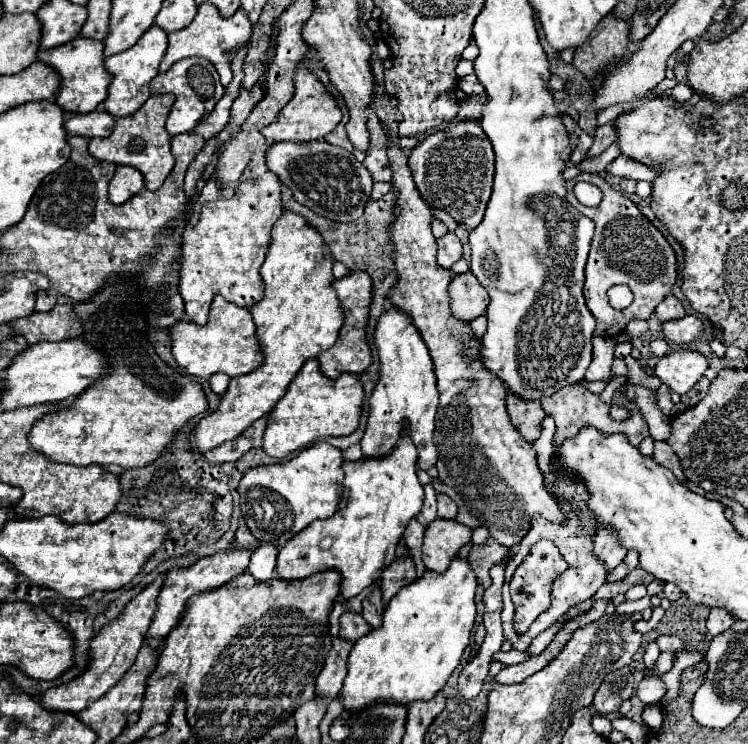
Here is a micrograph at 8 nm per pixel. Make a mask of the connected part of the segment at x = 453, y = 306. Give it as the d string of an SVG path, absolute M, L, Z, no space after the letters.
M474 274L454 276L450 282L450 310L452 316L464 322L472 322L478 316L486 314L486 306L490 302L488 292L476 282Z

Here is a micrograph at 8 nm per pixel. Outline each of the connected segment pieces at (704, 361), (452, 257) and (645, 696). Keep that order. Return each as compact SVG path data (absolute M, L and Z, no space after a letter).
M672 350L654 368L654 374L672 390L678 394L686 394L708 368L708 358L694 350Z
M448 234L438 240L438 264L442 268L452 268L462 258L462 242L456 234Z
M644 678L638 684L638 698L644 704L656 704L656 702L660 702L666 692L668 692L668 686L660 678Z

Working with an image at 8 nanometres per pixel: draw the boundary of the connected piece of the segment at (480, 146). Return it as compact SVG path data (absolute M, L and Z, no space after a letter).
M464 122L470 134L460 138L446 138L444 132L434 132L426 136L408 156L408 166L414 184L430 208L448 212L458 224L474 230L486 212L486 204L492 192L494 178L494 158L466 158L466 156L494 156L492 144L488 142L484 130L478 122Z

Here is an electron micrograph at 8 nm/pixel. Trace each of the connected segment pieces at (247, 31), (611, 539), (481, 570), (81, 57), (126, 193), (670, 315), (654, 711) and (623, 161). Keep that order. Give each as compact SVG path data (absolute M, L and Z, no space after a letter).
M200 4L198 14L190 22L190 26L186 26L178 32L172 32L168 36L168 50L160 64L160 72L166 72L172 64L176 64L182 58L202 56L202 58L208 58L216 66L216 70L220 74L220 82L224 82L224 86L228 86L228 82L232 80L232 70L230 70L228 58L232 58L232 50L236 50L236 46L240 46L240 42L248 42L250 34L252 34L252 24L248 20L248 14L242 8L238 8L234 16L224 18L214 4Z
M612 528L598 530L594 538L594 554L600 556L600 560L608 566L608 570L614 570L626 556L626 552L628 550L618 542L618 536L612 532Z
M488 538L484 544L480 546L472 546L470 550L470 566L476 572L476 580L478 584L486 584L490 586L490 568L498 562L502 562L508 554L508 548L504 548L502 544L498 544L494 538Z
M74 38L72 42L48 50L38 52L38 60L50 64L52 68L58 70L62 78L62 88L56 96L56 102L66 110L66 112L92 112L96 110L98 104L106 100L108 86L112 80L112 74L106 70L106 58L104 58L104 42L92 40L92 38Z
M118 166L108 184L108 199L121 205L144 188L144 176L132 166Z
M668 294L658 306L656 306L656 316L660 318L660 322L666 322L666 320L674 320L676 316L684 316L686 310L682 306L682 302L674 296L674 294Z
M648 706L648 708L644 708L644 712L642 712L642 720L644 720L644 724L650 726L650 728L658 728L658 726L662 726L662 714L660 714L660 708L656 708L656 706Z
M620 154L606 168L606 172L612 176L620 176L620 178L634 178L634 180L648 180L648 182L656 178L656 170L652 170L652 166L644 166L642 162L636 162L624 154Z

